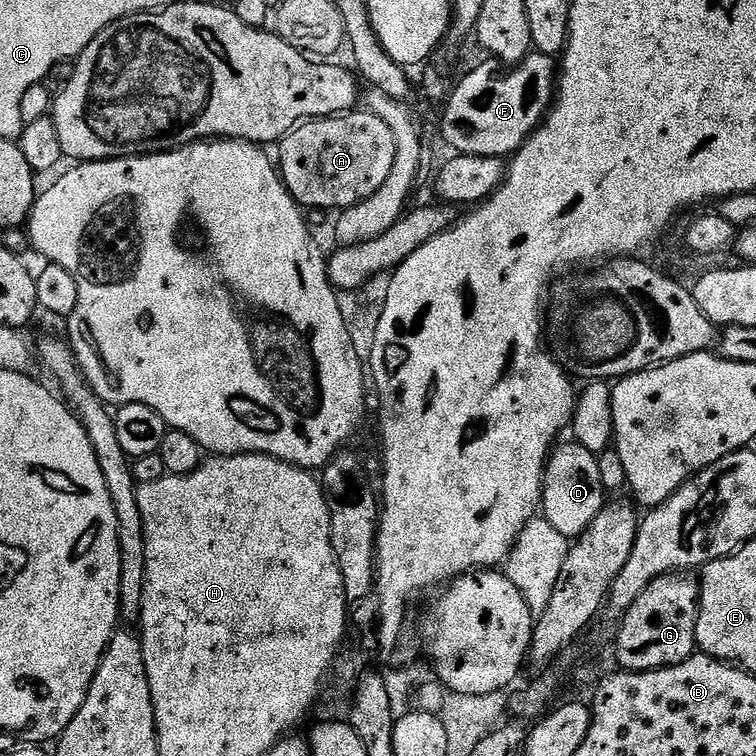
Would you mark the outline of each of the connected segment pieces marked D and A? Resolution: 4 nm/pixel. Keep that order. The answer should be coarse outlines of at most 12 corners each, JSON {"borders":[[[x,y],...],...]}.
{"borders":[[[553,447],[542,516],[575,538],[598,518],[606,491],[597,453]],[[367,110],[305,120],[278,171],[304,210],[361,204],[396,139]]]}

